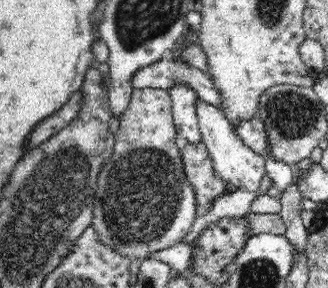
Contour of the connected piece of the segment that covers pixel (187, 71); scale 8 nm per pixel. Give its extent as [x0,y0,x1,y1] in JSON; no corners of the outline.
[130,56,222,110]

